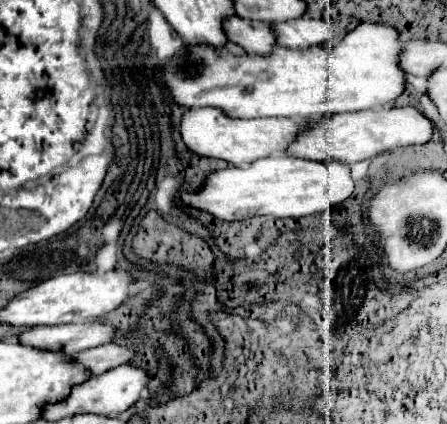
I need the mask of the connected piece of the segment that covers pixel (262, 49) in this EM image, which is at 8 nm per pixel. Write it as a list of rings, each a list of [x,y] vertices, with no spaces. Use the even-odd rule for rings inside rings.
[[[231,17],[225,23],[225,31],[229,35],[229,41],[241,45],[253,57],[271,55],[273,47],[277,45],[275,31],[271,29],[271,25],[265,25],[265,23]]]

